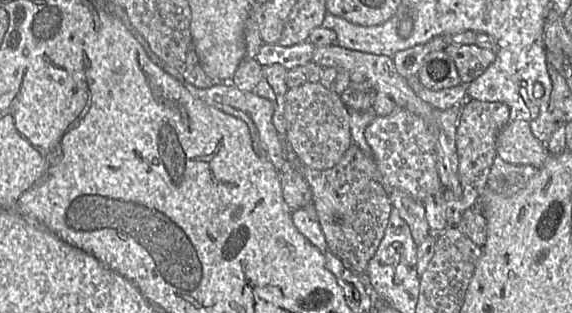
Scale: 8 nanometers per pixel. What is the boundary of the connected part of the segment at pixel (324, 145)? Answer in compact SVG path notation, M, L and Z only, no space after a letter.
M308 82L290 88L285 95L285 140L297 157L311 169L327 170L335 166L352 144L350 110L341 96L320 82Z

